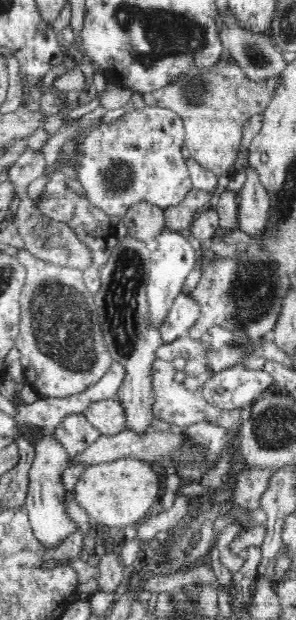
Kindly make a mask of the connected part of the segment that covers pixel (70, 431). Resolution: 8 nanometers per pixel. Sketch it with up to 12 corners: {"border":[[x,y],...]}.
{"border":[[84,414],[66,415],[52,432],[71,458],[101,434]]}

